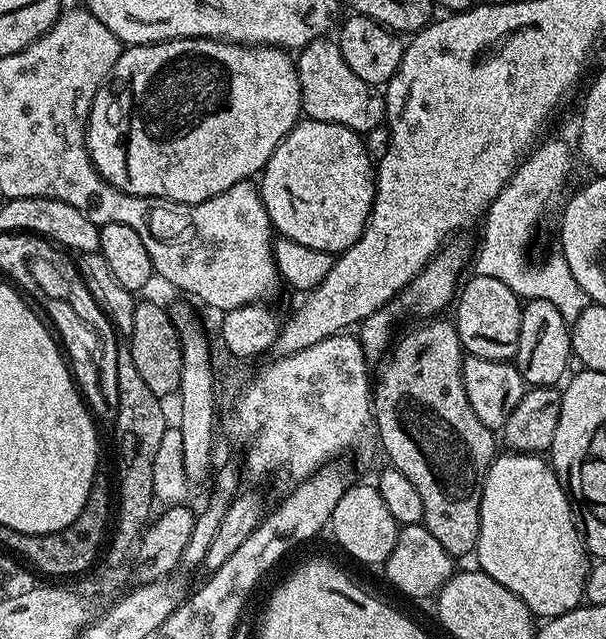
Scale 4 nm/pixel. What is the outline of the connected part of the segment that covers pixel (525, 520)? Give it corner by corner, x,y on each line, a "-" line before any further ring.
538,453
499,454
491,463
480,505
480,529
478,530
477,566
492,581
500,581
539,620
555,619
580,606
584,599
588,552
582,542
576,520
571,514
570,496
559,481
549,462

